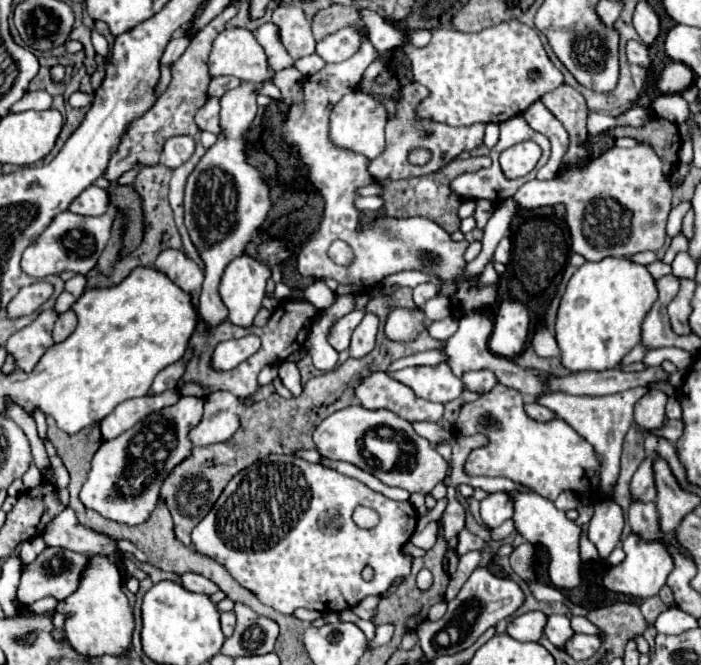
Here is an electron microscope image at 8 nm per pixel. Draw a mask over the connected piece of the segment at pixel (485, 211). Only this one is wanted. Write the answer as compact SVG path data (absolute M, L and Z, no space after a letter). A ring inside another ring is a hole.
M478 200L476 202L476 214L474 214L474 220L476 220L476 228L482 230L488 222L488 218L492 216L492 204L488 200Z

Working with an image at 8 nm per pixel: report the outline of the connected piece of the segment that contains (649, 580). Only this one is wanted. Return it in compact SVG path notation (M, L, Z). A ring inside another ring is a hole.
M630 534L622 542L622 548L626 552L626 558L618 566L608 566L608 570L604 574L604 586L612 592L628 594L628 596L642 598L642 600L658 596L660 588L666 584L666 578L674 568L672 556L666 552L666 548L660 542L644 542L636 534Z

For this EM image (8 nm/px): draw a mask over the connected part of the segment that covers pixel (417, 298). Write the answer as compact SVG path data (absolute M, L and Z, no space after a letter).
M418 284L414 288L414 304L416 306L424 306L436 294L438 294L438 286L436 284Z

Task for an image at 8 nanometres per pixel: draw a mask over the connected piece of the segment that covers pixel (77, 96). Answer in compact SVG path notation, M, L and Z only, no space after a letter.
M76 91L69 98L69 104L75 108L80 108L83 106L90 105L94 99L94 92L91 93L82 93Z

